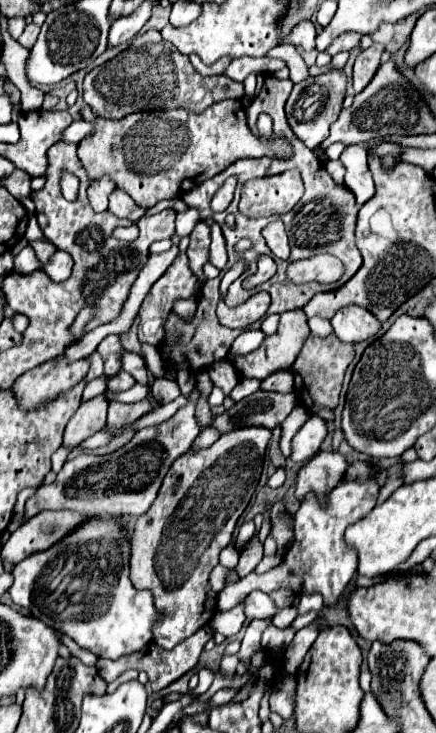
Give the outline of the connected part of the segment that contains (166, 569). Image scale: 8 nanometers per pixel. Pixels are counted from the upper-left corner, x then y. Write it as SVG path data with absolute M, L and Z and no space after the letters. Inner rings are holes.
M243 427L219 437L211 447L201 451L187 451L169 469L157 499L147 513L137 517L131 541L131 581L137 589L151 589L157 609L165 613L153 629L153 641L163 649L173 649L199 627L203 627L217 609L217 593L211 591L207 579L211 569L219 563L219 551L231 541L237 519L245 511L263 469L263 455L271 431L265 427Z

